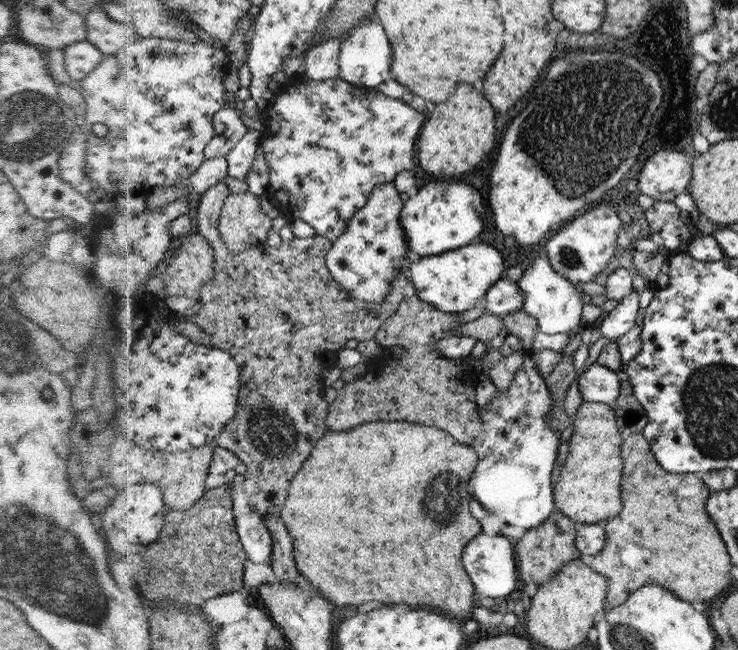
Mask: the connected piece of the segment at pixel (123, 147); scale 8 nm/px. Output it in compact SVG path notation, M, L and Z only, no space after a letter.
M143 37L138 39L132 45L132 48L126 45L123 49L118 49L114 54L103 55L100 64L80 82L82 87L80 94L86 101L86 120L82 125L82 130L88 136L88 146L85 155L85 172L87 176L94 180L94 182L97 182L100 188L105 190L107 195L125 197L141 196L143 200L148 191L155 186L176 186L189 179L205 163L207 159L206 150L213 143L213 138L217 135L217 127L214 124L214 119L216 119L218 112L221 112L227 104L226 76L228 76L231 67L233 67L233 64L227 53L227 49L221 49L220 46L216 48L212 43L206 41L193 43L171 38Z

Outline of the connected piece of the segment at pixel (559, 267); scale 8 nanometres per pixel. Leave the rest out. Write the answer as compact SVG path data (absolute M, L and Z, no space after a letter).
M598 203L590 210L578 216L572 224L565 225L546 244L542 246L543 253L550 266L560 276L567 278L575 286L581 282L590 282L596 274L600 274L612 260L616 252L616 236L622 228L622 220L614 208Z

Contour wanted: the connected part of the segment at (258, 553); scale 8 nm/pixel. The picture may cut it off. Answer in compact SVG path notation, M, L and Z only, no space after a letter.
M251 506L251 511L236 519L241 542L248 552L249 560L254 563L272 566L274 537L264 519Z

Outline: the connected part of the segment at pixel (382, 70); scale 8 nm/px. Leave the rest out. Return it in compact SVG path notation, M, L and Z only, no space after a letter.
M374 16L365 18L353 32L342 36L341 78L360 87L376 88L392 78L393 50L383 26Z

